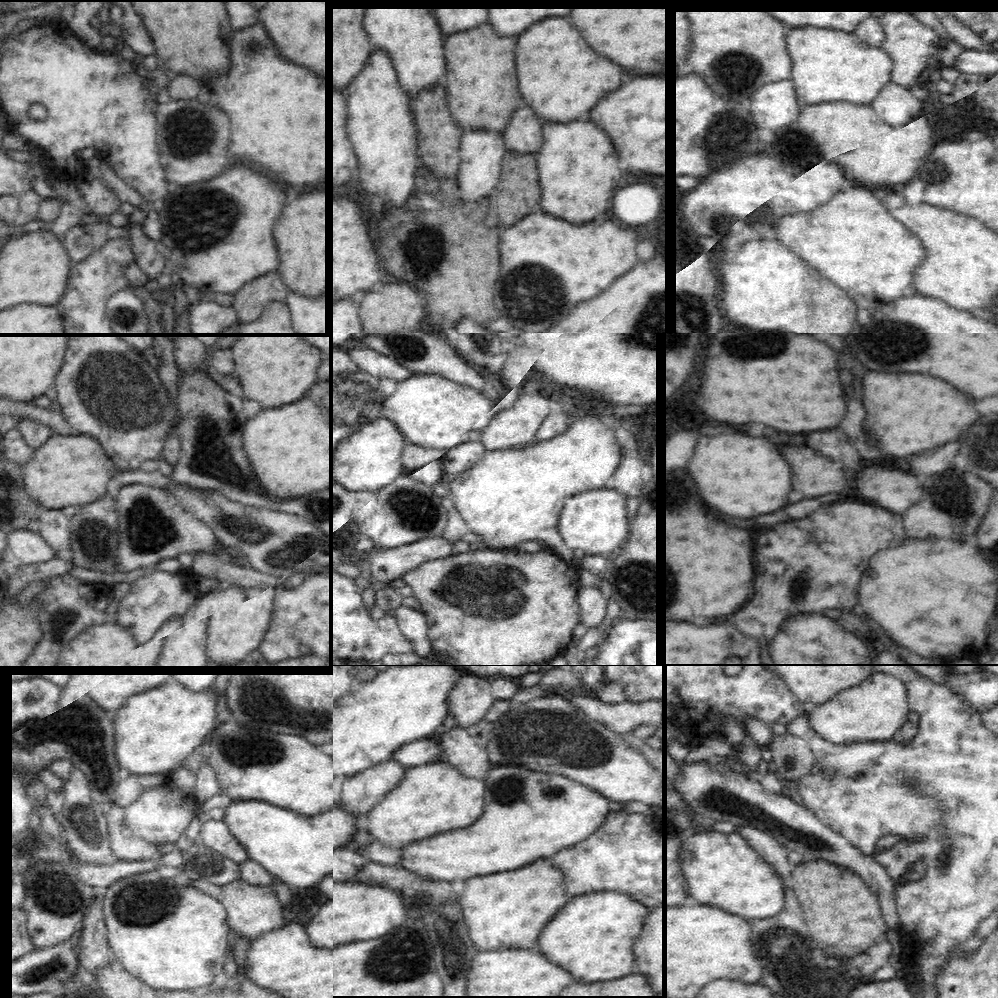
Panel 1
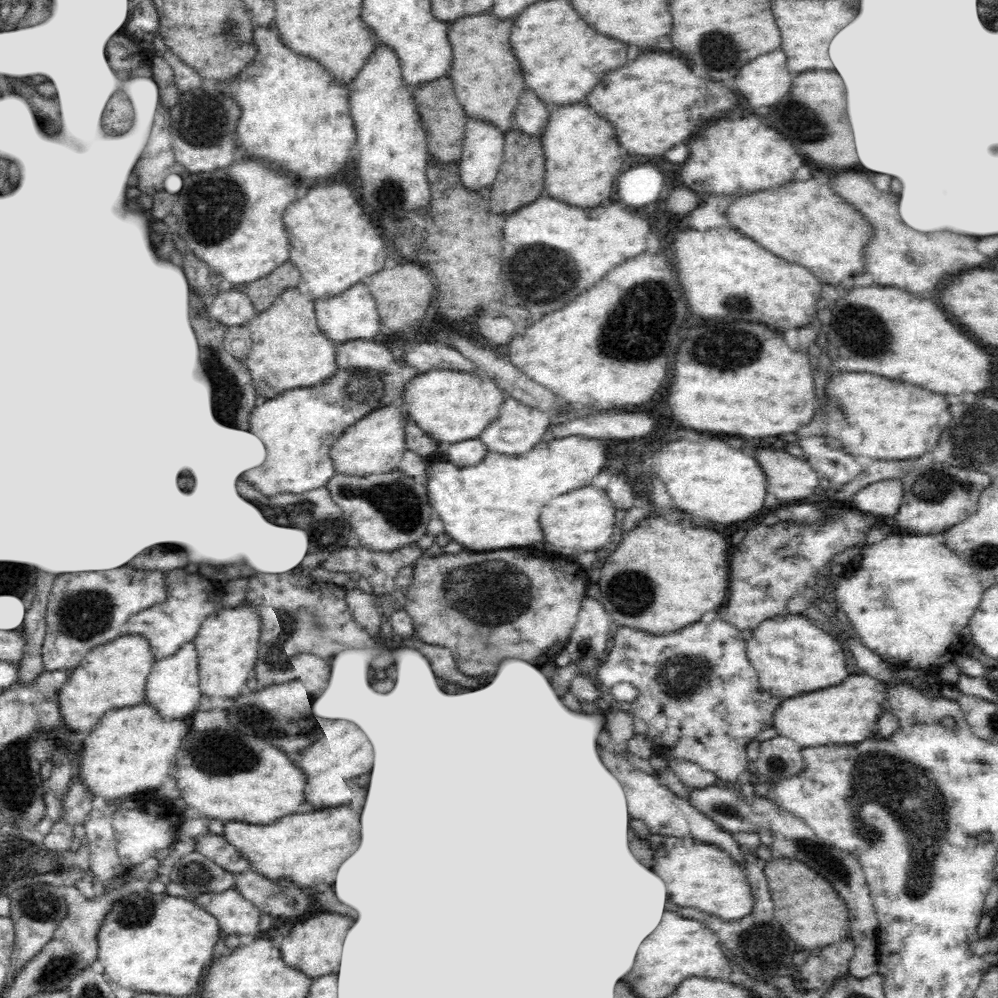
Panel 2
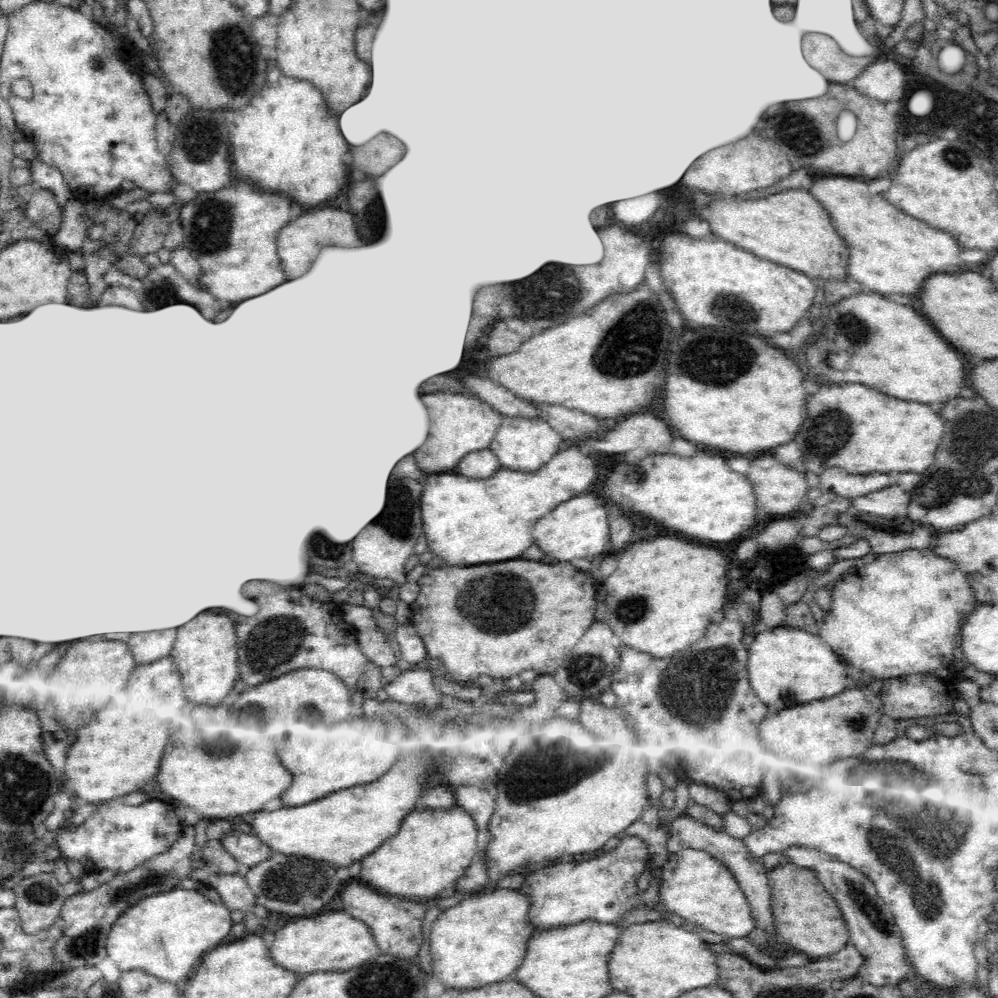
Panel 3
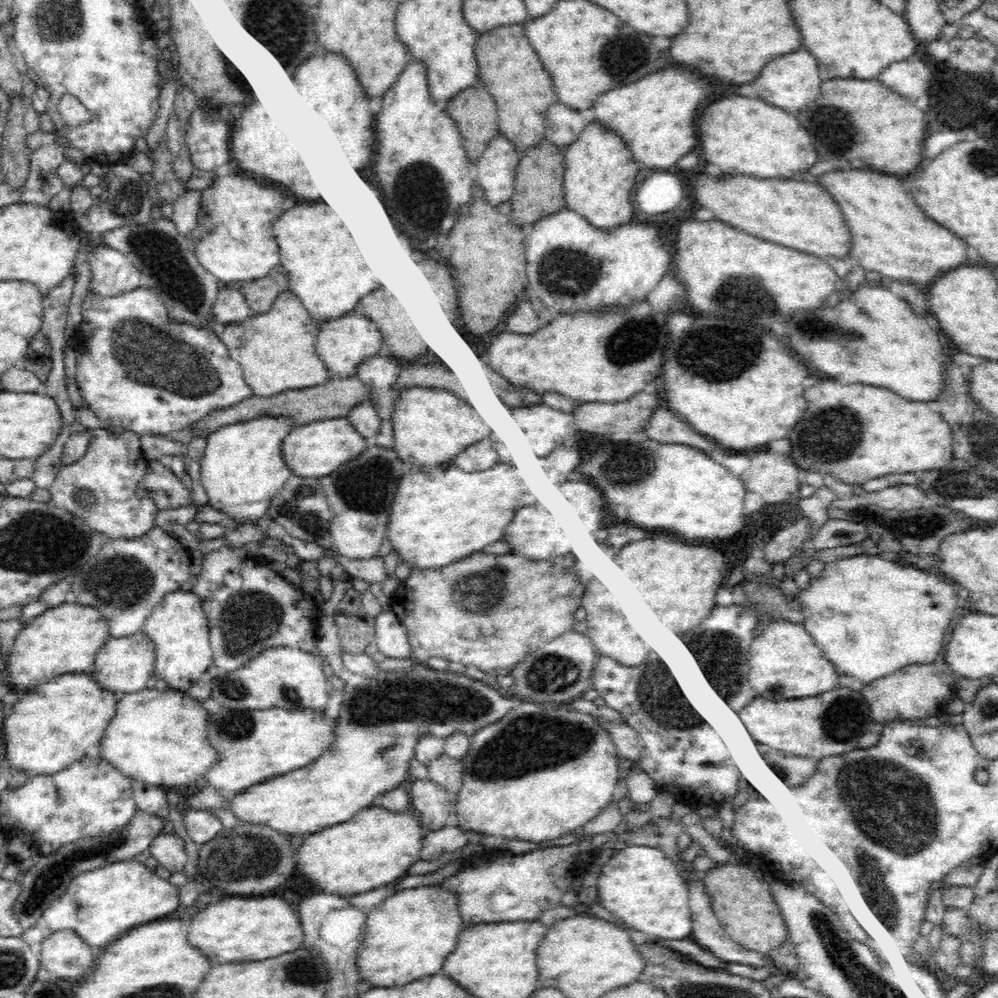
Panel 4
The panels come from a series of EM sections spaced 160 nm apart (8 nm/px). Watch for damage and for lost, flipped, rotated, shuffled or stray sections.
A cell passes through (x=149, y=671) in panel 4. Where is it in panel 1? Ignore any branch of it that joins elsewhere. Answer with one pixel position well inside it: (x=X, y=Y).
(x=184, y=655)

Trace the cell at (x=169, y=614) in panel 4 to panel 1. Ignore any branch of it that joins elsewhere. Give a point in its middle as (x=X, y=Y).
(x=240, y=612)

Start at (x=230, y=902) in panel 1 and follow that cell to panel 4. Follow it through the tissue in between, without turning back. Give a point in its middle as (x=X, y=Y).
(x=169, y=849)

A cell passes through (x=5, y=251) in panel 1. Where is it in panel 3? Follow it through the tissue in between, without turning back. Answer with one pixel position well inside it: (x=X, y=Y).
(x=31, y=279)

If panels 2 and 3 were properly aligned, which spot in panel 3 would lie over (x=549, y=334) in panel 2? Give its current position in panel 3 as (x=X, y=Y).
(x=548, y=343)

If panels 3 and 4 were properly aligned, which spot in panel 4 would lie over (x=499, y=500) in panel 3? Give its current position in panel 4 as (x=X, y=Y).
(x=484, y=489)

